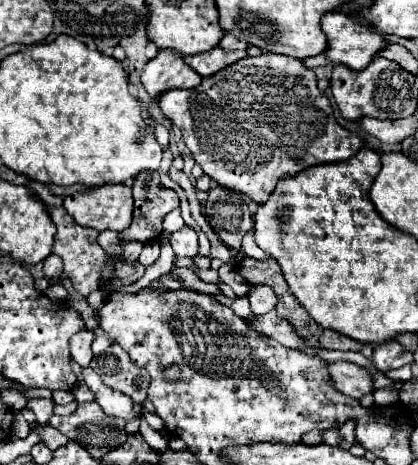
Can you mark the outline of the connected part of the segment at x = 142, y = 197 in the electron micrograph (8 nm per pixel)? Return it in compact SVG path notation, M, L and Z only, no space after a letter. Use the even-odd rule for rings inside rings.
M139 171L131 183L135 209L133 223L121 233L121 241L153 241L161 233L163 217L179 207L179 197L173 189L165 189L157 171Z

